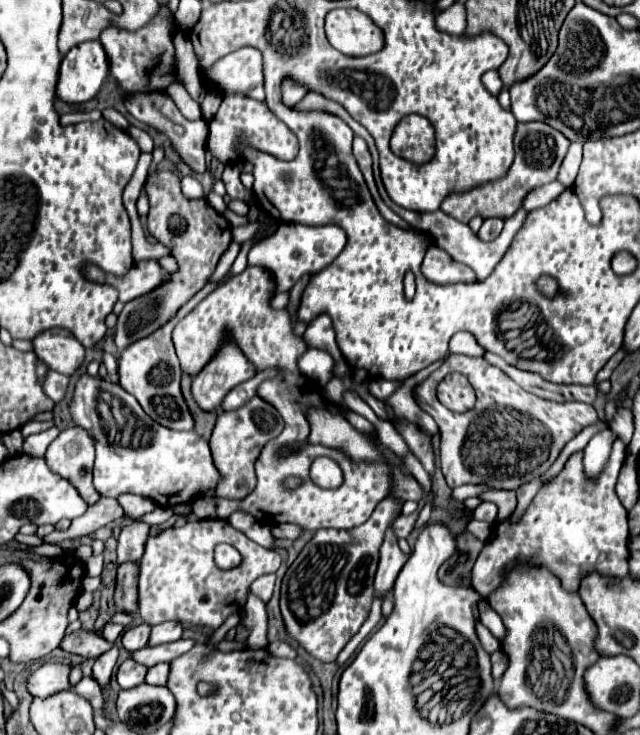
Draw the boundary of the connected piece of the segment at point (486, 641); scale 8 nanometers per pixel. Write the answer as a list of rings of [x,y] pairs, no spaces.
[[[481,622],[476,623],[475,629],[482,647],[490,655],[500,648],[500,641]]]

